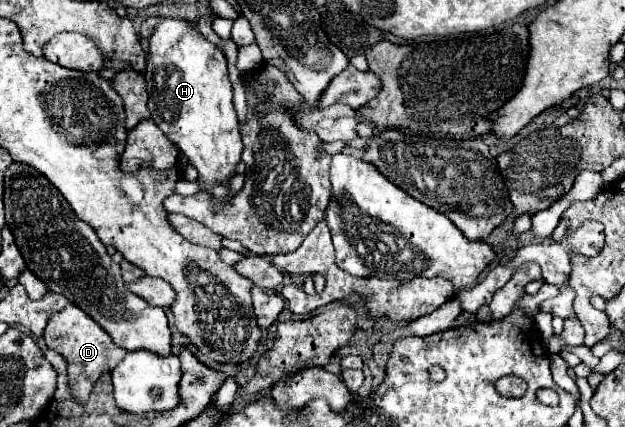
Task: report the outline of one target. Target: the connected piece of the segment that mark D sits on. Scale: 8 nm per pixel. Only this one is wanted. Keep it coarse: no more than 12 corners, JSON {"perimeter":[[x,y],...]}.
{"perimeter":[[72,302],[44,328],[68,360],[70,386],[88,400],[126,350]]}

